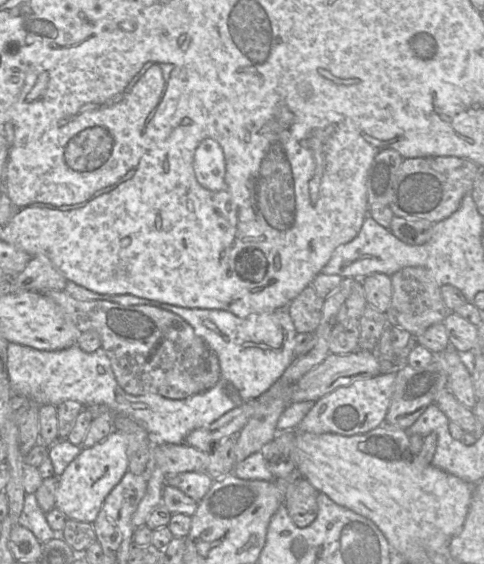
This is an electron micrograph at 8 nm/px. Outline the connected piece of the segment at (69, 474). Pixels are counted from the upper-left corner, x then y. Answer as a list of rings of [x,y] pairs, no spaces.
[[[116,430],[103,441],[89,448],[83,448],[59,476],[55,508],[63,512],[68,519],[92,524],[107,495],[128,471],[127,448],[126,436]]]

